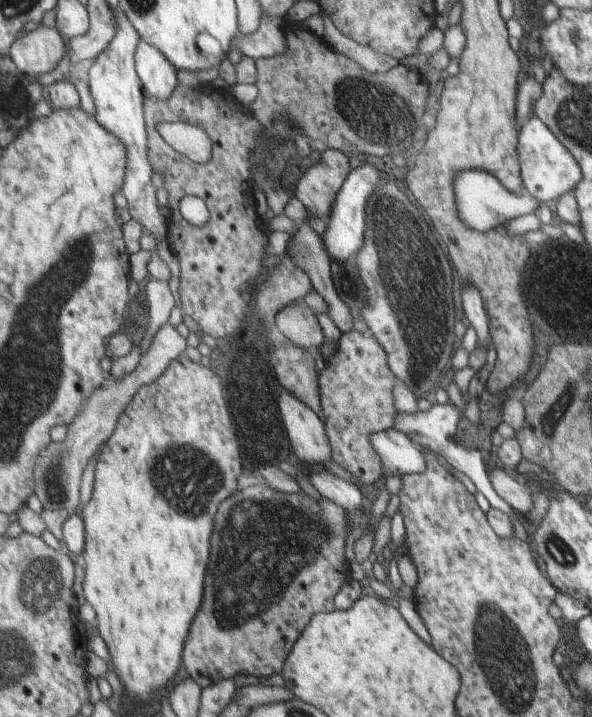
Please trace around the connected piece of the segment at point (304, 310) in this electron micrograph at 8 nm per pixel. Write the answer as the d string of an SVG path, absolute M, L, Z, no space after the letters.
M301 299L281 306L274 316L274 323L286 340L303 350L315 354L317 346L323 343L315 313Z

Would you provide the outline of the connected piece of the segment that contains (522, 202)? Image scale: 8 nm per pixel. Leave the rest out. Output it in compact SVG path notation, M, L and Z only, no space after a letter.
M461 170L453 176L453 198L455 198L455 210L461 224L475 232L487 232L495 230L497 226L503 226L509 220L519 216L531 214L537 210L537 199L527 192L511 193L501 186L498 177L489 174L487 170Z

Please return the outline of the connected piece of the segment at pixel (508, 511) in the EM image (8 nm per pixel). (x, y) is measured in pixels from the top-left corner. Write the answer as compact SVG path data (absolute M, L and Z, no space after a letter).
M452 402L447 403L433 403L427 411L417 410L414 413L395 412L393 416L393 429L402 432L420 449L421 446L425 446L427 450L439 454L447 464L452 468L455 468L458 472L461 472L473 482L477 491L481 492L491 508L500 510L505 513L505 516L511 520L511 526L513 526L513 534L519 539L527 538L525 534L525 528L521 520L515 516L512 508L504 501L499 498L499 495L493 490L489 478L487 478L487 467L483 465L482 458L479 452L479 448L465 448L459 446L456 441L458 435L458 420L462 415L462 412L456 408Z

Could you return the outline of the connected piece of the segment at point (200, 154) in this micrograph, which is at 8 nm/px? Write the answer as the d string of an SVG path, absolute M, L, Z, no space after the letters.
M174 122L171 124L157 124L156 126L159 136L179 154L189 158L191 162L203 164L209 160L211 154L211 142L207 138L207 134L197 128L191 126L187 122Z

